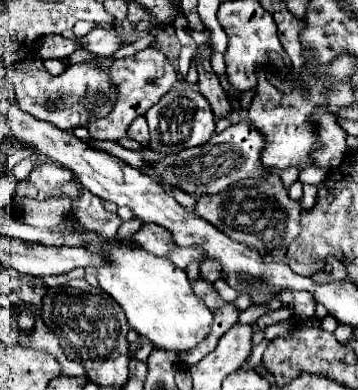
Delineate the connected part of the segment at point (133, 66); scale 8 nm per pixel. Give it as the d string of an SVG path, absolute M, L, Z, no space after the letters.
M154 46L140 50L130 58L114 60L114 64L110 68L110 82L118 92L116 102L114 102L112 110L108 112L108 116L88 122L86 128L88 128L90 136L98 138L98 140L116 140L118 142L120 138L126 136L126 128L130 126L134 116L144 114L152 104L156 104L164 94L168 94L174 88L176 80L178 80L178 74L176 74L174 66L166 58L166 54L162 54Z

